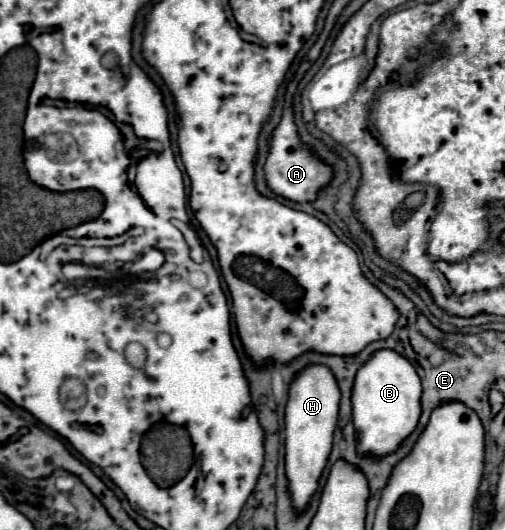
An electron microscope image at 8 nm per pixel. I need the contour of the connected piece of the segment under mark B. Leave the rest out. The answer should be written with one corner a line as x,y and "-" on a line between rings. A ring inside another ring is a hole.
392,349
376,351
370,361
356,373
352,391
352,421
358,435
358,457
382,459
394,453
420,421
420,395
420,377
410,361

